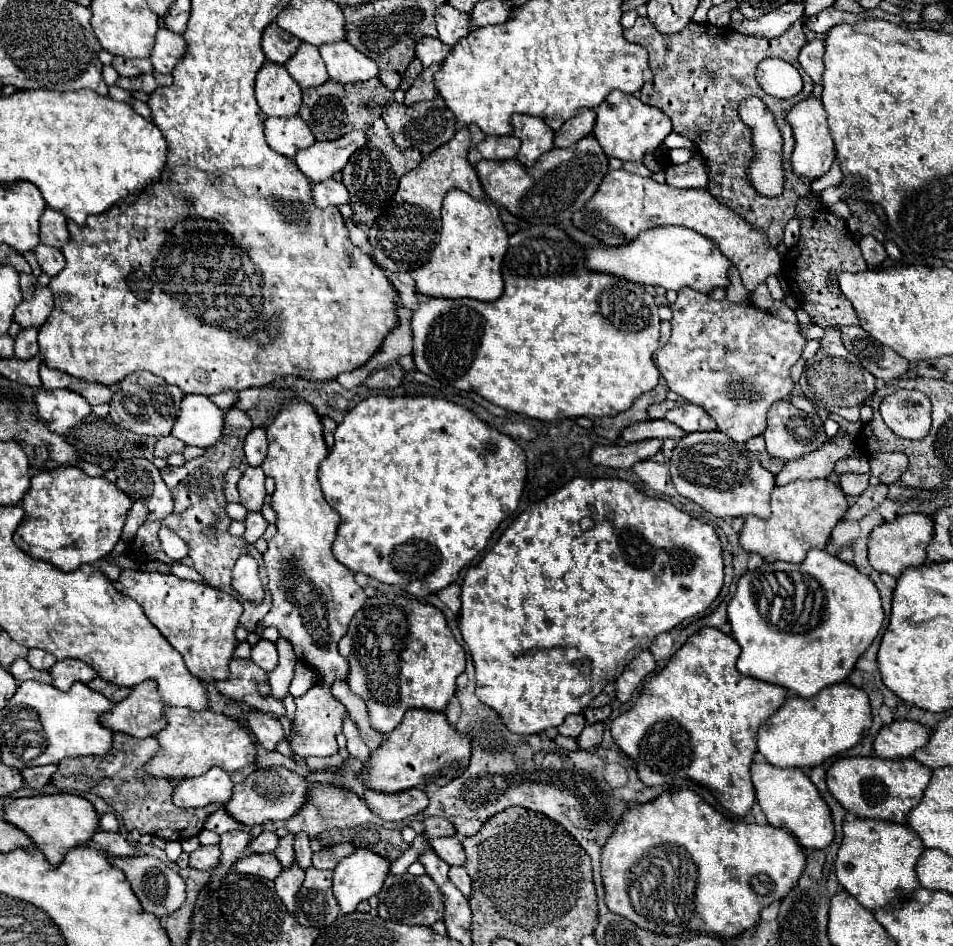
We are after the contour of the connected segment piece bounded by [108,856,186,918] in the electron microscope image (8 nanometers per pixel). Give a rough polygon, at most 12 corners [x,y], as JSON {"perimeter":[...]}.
{"perimeter":[[154,856],[108,858],[156,918],[184,904],[180,874]]}

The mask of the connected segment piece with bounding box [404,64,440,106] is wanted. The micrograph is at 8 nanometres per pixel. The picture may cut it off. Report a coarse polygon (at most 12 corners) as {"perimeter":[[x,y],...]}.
{"perimeter":[[440,64],[426,68],[406,92],[404,104],[434,100],[434,74]]}

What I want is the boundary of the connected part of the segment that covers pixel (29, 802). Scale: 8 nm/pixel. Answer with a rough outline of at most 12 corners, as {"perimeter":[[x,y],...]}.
{"perimeter":[[76,794],[10,798],[4,820],[52,866],[98,830]]}

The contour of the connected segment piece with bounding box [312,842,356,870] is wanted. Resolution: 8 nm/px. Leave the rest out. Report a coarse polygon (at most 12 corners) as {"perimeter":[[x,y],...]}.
{"perimeter":[[350,842],[334,844],[312,858],[314,868],[334,870],[356,848]]}

